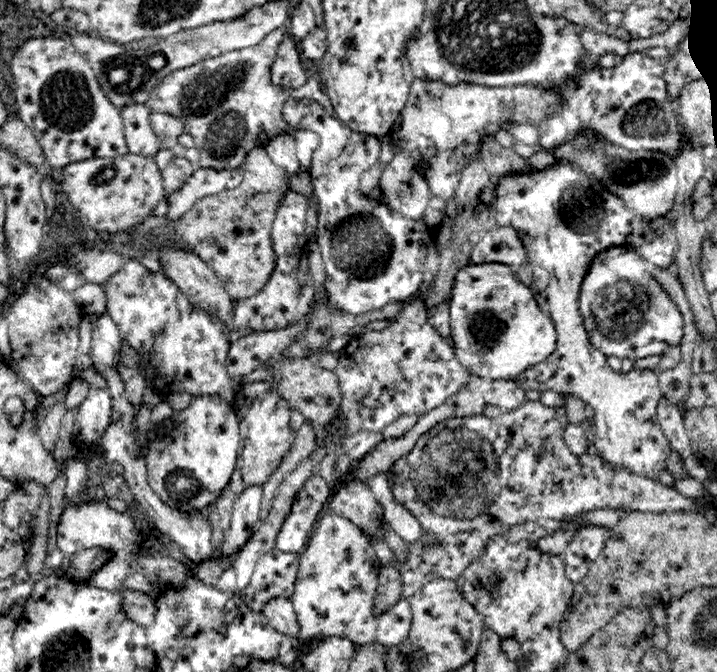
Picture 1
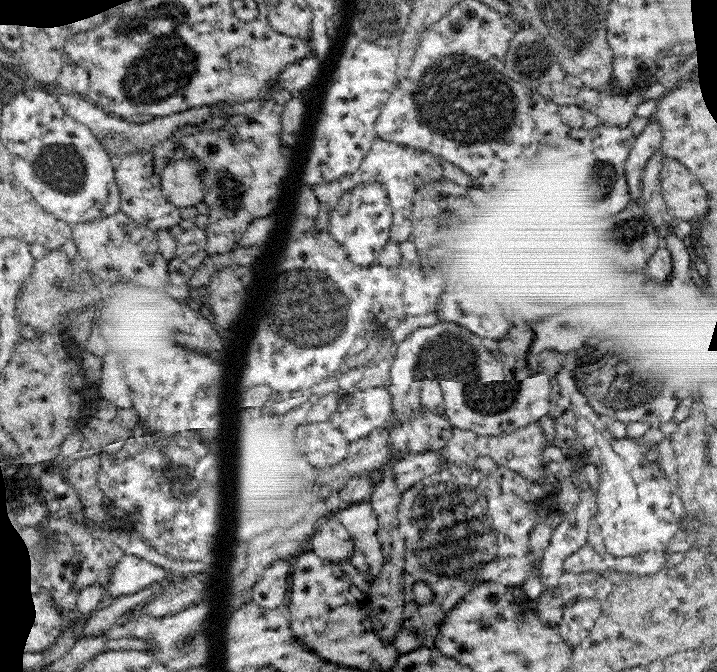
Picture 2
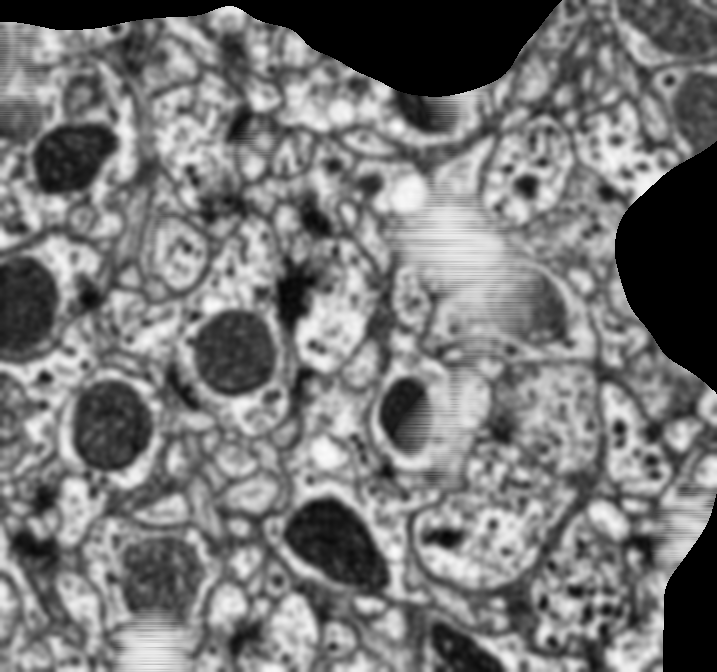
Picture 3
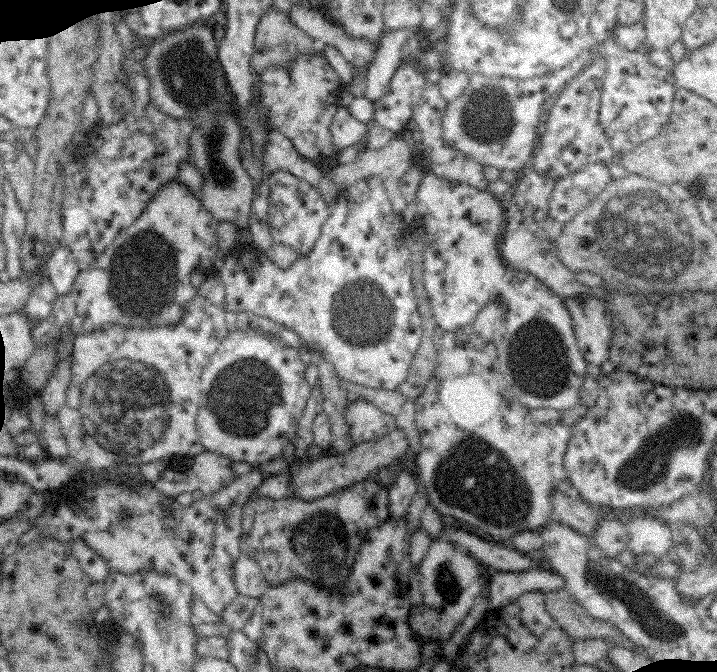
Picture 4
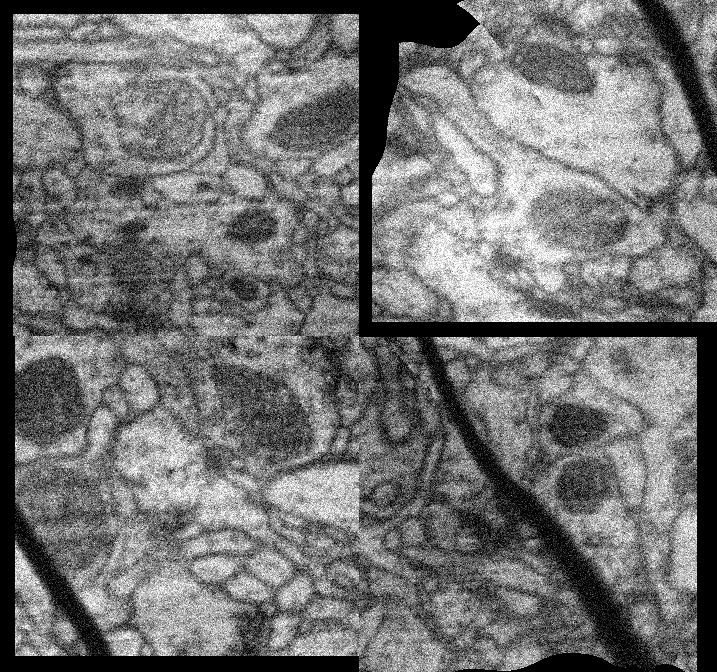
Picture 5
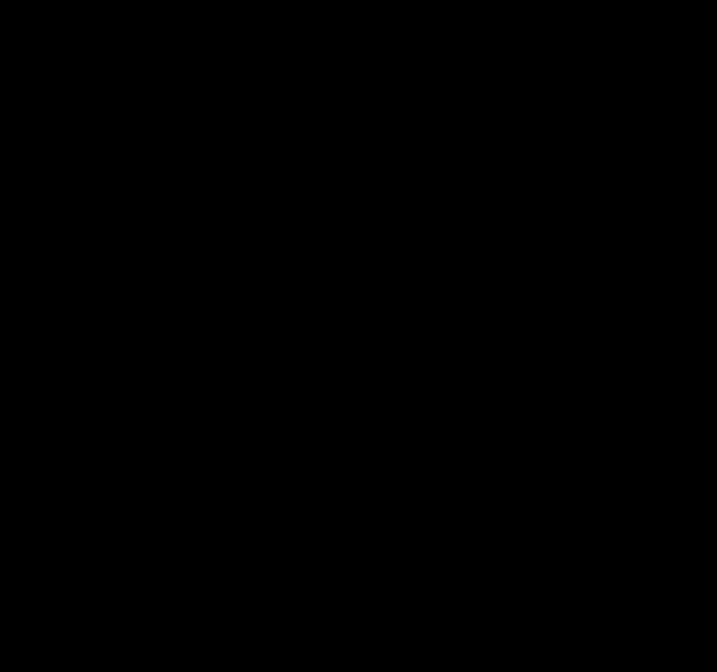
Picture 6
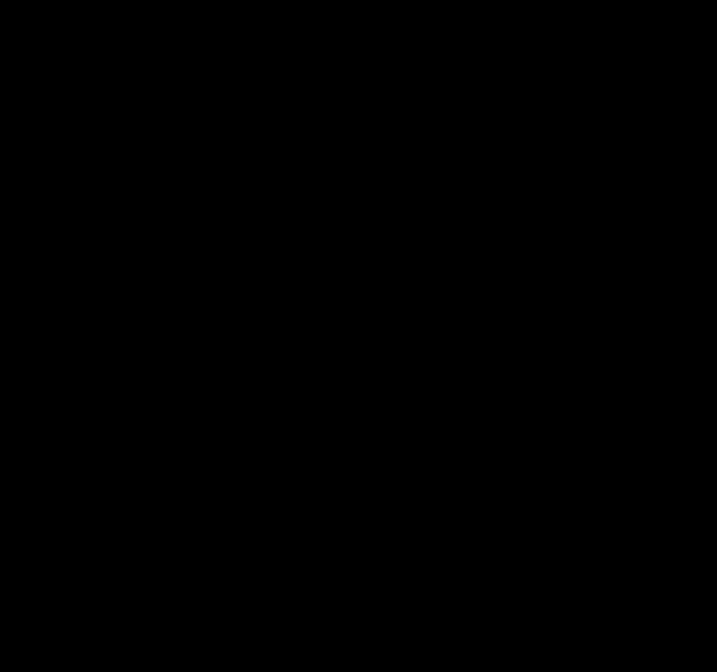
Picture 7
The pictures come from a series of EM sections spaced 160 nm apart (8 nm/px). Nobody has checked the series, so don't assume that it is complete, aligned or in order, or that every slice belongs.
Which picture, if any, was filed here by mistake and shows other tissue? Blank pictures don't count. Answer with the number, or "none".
5

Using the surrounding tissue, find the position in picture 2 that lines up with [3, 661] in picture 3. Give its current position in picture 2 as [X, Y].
[622, 600]

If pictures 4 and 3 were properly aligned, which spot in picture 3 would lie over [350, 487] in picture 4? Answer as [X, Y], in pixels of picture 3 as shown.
[201, 524]

